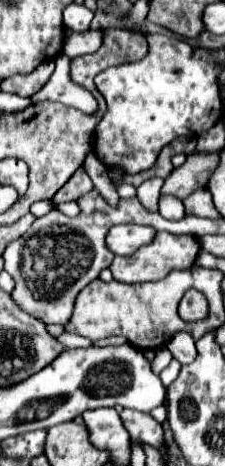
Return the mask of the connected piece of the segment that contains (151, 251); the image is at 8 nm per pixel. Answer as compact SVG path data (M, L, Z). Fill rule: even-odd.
M158 233L156 241L152 241L150 245L144 245L142 249L138 249L136 253L128 255L128 257L114 257L110 271L114 275L116 281L120 283L142 283L142 281L160 281L164 279L170 271L174 269L190 269L194 265L194 259L200 251L200 245L196 241L196 237L190 235L170 235L170 233Z

